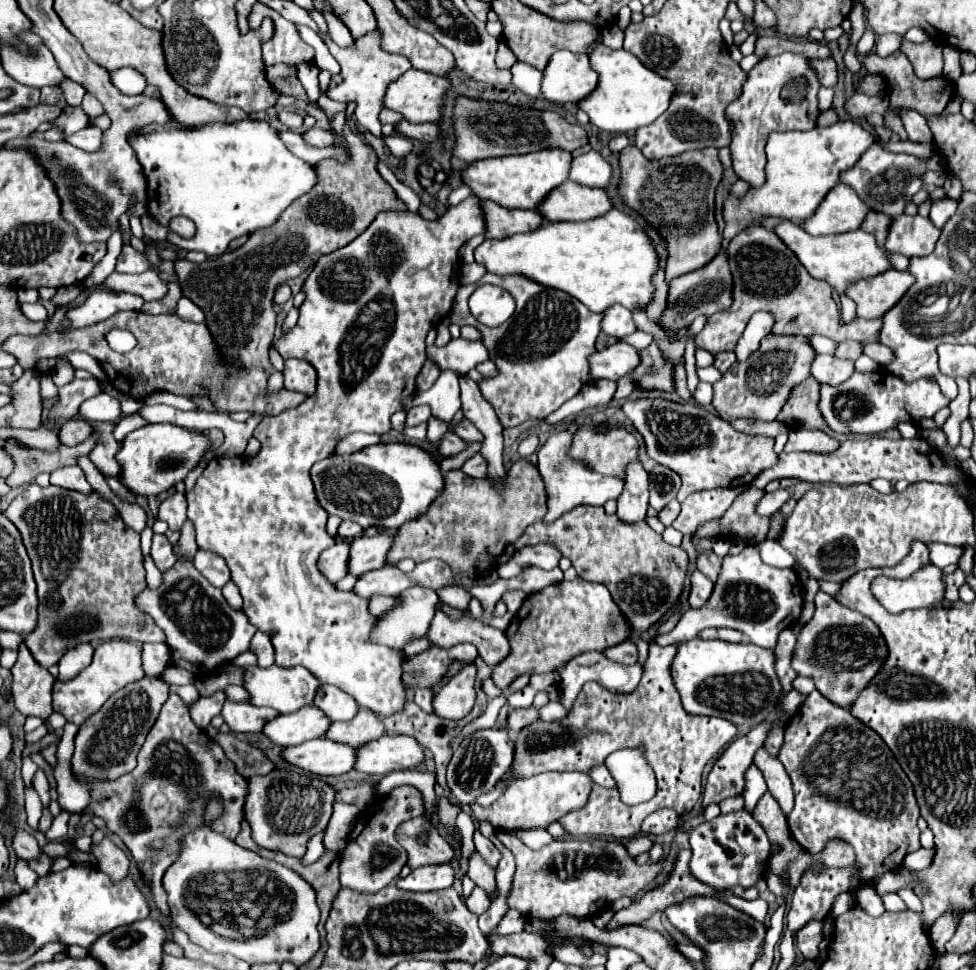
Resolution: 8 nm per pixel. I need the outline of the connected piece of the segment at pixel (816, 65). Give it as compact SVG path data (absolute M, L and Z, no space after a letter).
M826 57L826 59L810 59L810 67L818 75L822 87L834 87L836 85L838 71L836 71L836 63L834 63L832 57Z

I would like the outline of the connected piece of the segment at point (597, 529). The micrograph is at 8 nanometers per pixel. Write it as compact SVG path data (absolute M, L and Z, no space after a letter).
M578 505L552 523L534 523L514 545L520 549L538 543L550 543L560 549L582 579L606 585L632 633L642 633L654 625L682 593L688 555L680 547L664 543L662 535L652 531L644 521L620 521L618 515L608 515L604 507Z

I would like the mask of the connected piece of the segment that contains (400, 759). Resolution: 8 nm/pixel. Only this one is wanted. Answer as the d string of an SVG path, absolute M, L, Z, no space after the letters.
M384 733L380 739L368 741L356 749L354 769L366 775L384 777L390 771L410 769L422 761L422 747L414 737Z

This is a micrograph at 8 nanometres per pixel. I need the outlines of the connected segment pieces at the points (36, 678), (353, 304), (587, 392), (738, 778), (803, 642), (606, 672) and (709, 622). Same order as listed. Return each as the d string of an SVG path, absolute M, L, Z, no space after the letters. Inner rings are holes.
M24 641L18 645L18 661L12 667L12 697L16 703L16 709L22 715L48 719L52 709L52 685L54 677L36 665L30 651L26 649Z
M468 197L466 201L462 201L460 205L456 207L450 207L440 219L436 221L426 221L422 219L420 215L414 215L410 211L404 211L404 213L380 213L372 225L362 233L358 235L352 243L348 243L346 247L338 249L338 251L332 251L328 255L322 255L312 273L308 275L308 279L304 281L302 285L302 291L306 293L306 299L300 307L300 319L298 319L298 325L284 337L280 337L274 345L276 349L280 351L280 355L284 359L290 359L290 357L296 357L296 359L304 359L308 363L314 365L316 373L318 373L318 389L312 397L308 397L308 401L300 403L298 407L294 409L286 409L284 413L280 415L272 415L272 417L264 417L262 423L256 427L254 431L254 437L262 443L262 449L256 457L248 459L248 457L216 457L210 461L210 465L206 467L206 471L198 477L196 485L192 491L186 493L186 499L188 499L188 519L194 523L196 527L196 541L202 549L210 549L210 551L216 551L218 555L222 555L228 563L228 569L232 573L232 581L238 585L240 589L240 595L244 599L244 613L248 615L248 619L252 621L252 625L256 625L258 631L266 633L274 645L274 651L276 651L276 665L282 665L282 667L294 667L294 665L302 665L306 667L320 683L332 683L336 687L340 687L342 691L346 691L350 697L356 699L356 703L360 703L360 707L366 707L378 715L388 715L388 713L394 713L394 711L400 711L402 705L404 705L404 685L400 683L400 655L388 647L382 647L382 645L372 645L370 643L370 627L374 623L374 617L368 615L368 601L366 599L360 599L356 597L354 593L350 591L336 591L334 585L330 585L328 581L324 581L324 577L320 577L318 569L316 569L316 559L318 555L332 547L334 545L334 537L330 537L326 533L326 519L328 515L324 515L324 509L320 509L318 501L316 501L316 495L312 493L312 481L310 481L310 467L332 455L334 453L334 445L354 433L354 431L368 431L368 433L374 433L374 435L384 435L390 431L390 417L396 413L396 411L402 411L402 401L410 395L416 395L416 377L426 361L426 345L424 345L424 339L428 335L428 331L432 327L436 327L450 311L450 305L454 301L454 295L456 295L456 289L458 289L458 267L460 267L460 261L458 261L458 249L468 241L472 239L474 235L478 233L484 233L484 215L480 213L480 199L478 197ZM334 297L350 297L350 301L336 301L334 303Z
M598 379L598 381L588 381L584 385L584 389L580 389L580 393L572 399L568 399L560 409L556 409L554 413L550 413L546 417L546 423L560 423L566 417L572 417L584 409L594 409L594 407L602 407L608 405L612 401L612 395L616 391L616 383L608 381L608 379Z
M760 723L748 735L738 737L728 745L728 749L718 757L718 761L714 763L708 775L702 807L708 807L710 803L718 803L718 797L722 801L742 793L744 771L752 763L756 749L762 747L766 733L768 733L768 723Z
M824 591L816 593L816 613L800 629L792 655L792 669L814 679L816 689L834 705L848 707L868 685L886 657L886 645L876 625L852 609L844 609Z
M590 651L582 653L566 663L562 669L560 677L560 703L570 709L576 695L580 693L582 685L586 681L596 681L602 683L608 689L614 691L632 691L636 689L638 681L642 675L642 665L620 665L620 663L610 663L602 653Z
M746 545L738 555L728 555L728 557L722 559L722 571L718 575L718 581L714 585L714 591L710 595L710 599L706 601L706 605L702 605L698 609L690 607L682 615L682 619L678 621L678 625L668 635L654 635L652 643L662 645L662 647L664 645L676 645L676 643L694 639L702 629L708 629L708 627L728 627L728 629L736 629L736 631L744 633L754 645L772 649L772 645L776 645L778 633L798 621L802 603L804 603L802 601L802 583L800 583L796 571L794 569L778 569L778 567L766 565L760 559L758 547L756 545Z

